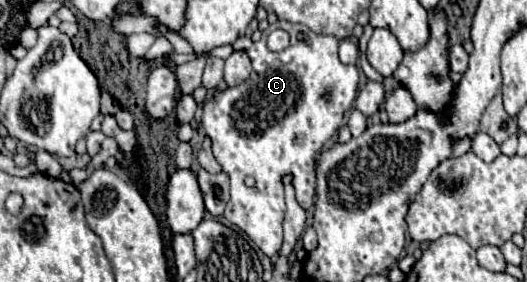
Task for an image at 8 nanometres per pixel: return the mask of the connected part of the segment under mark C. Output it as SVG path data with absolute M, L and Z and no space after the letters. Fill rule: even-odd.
M278 21L270 25L262 39L256 41L250 49L252 69L250 77L236 87L228 87L224 91L214 91L204 101L202 113L202 127L206 135L212 139L212 151L216 161L222 165L222 171L230 177L230 201L226 205L224 217L242 229L260 249L264 255L272 257L282 245L282 217L284 217L284 185L282 175L294 175L294 189L296 199L302 209L310 209L314 205L314 159L322 151L324 143L340 129L344 113L352 107L352 101L358 91L358 69L356 65L344 65L338 59L338 39L332 35L318 35L310 31L306 25ZM274 29L284 29L290 33L290 45L280 51L272 53L266 47L266 37ZM328 91L332 97L326 101L322 95ZM254 177L256 185L246 187L244 179Z

